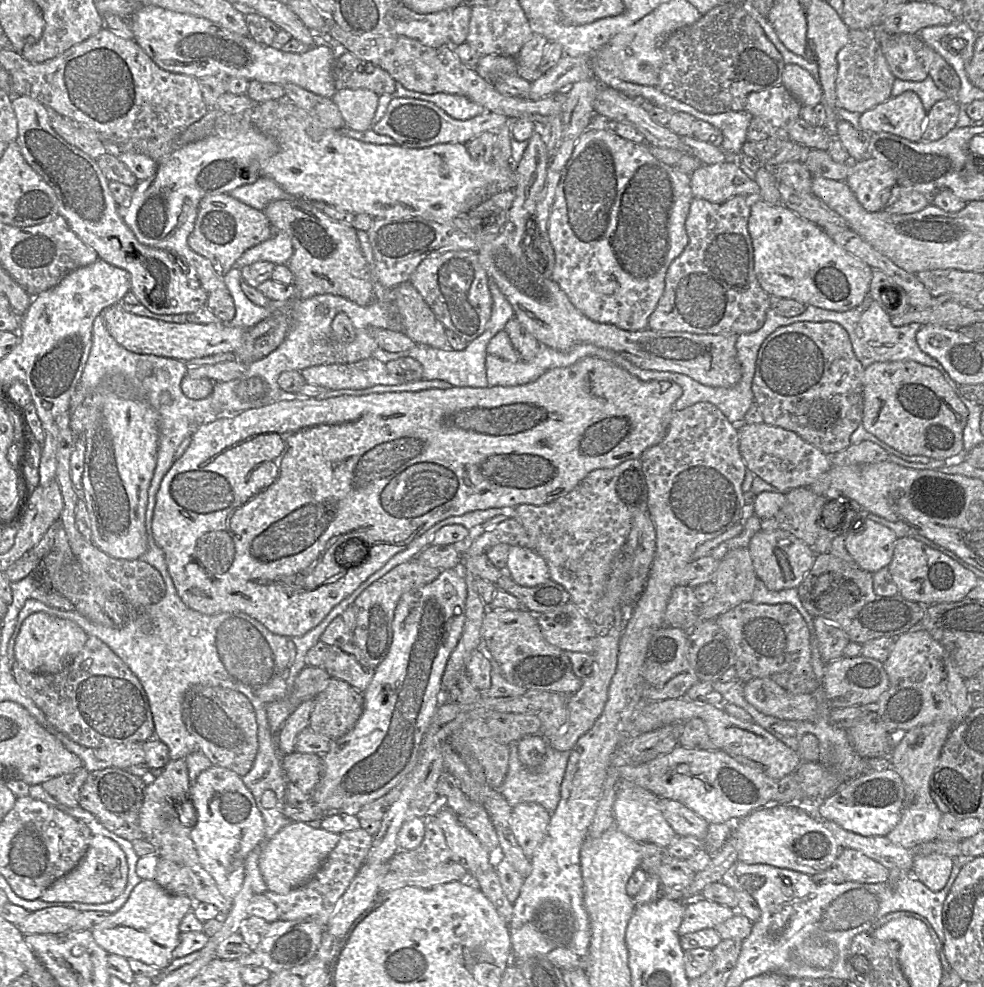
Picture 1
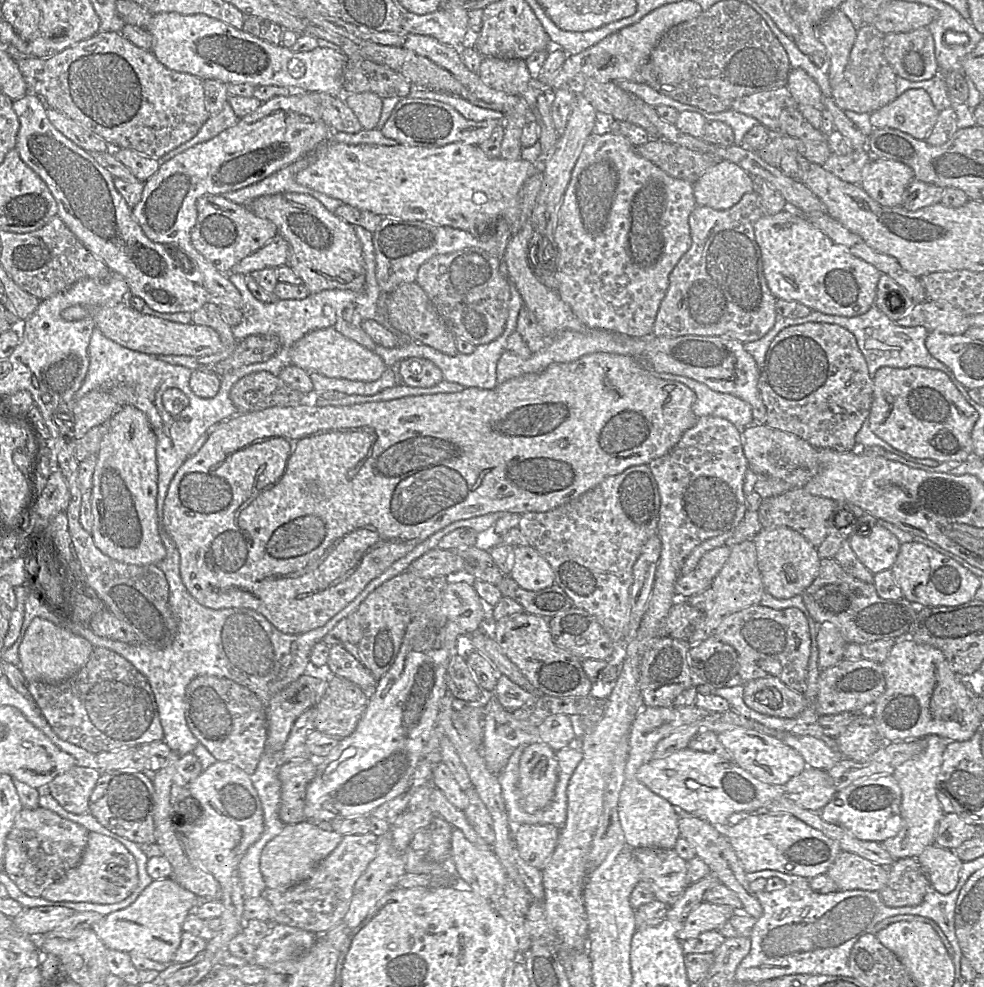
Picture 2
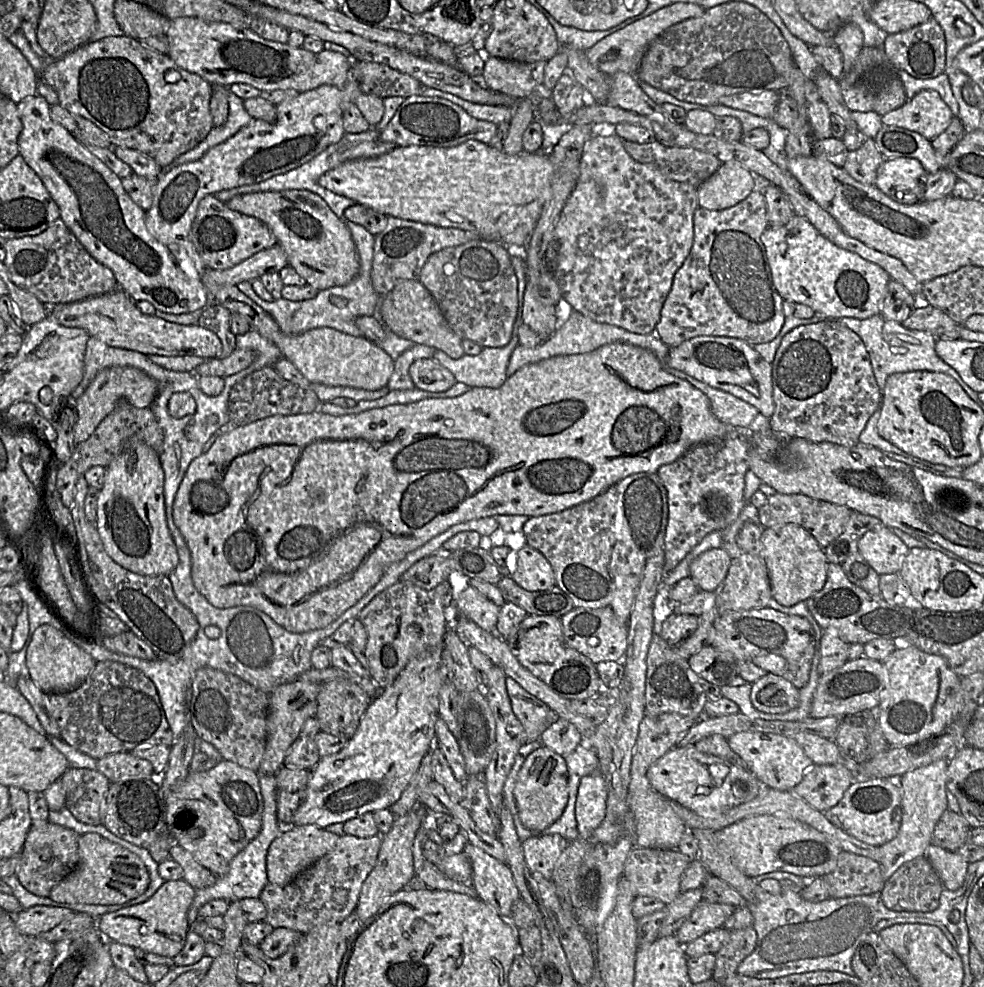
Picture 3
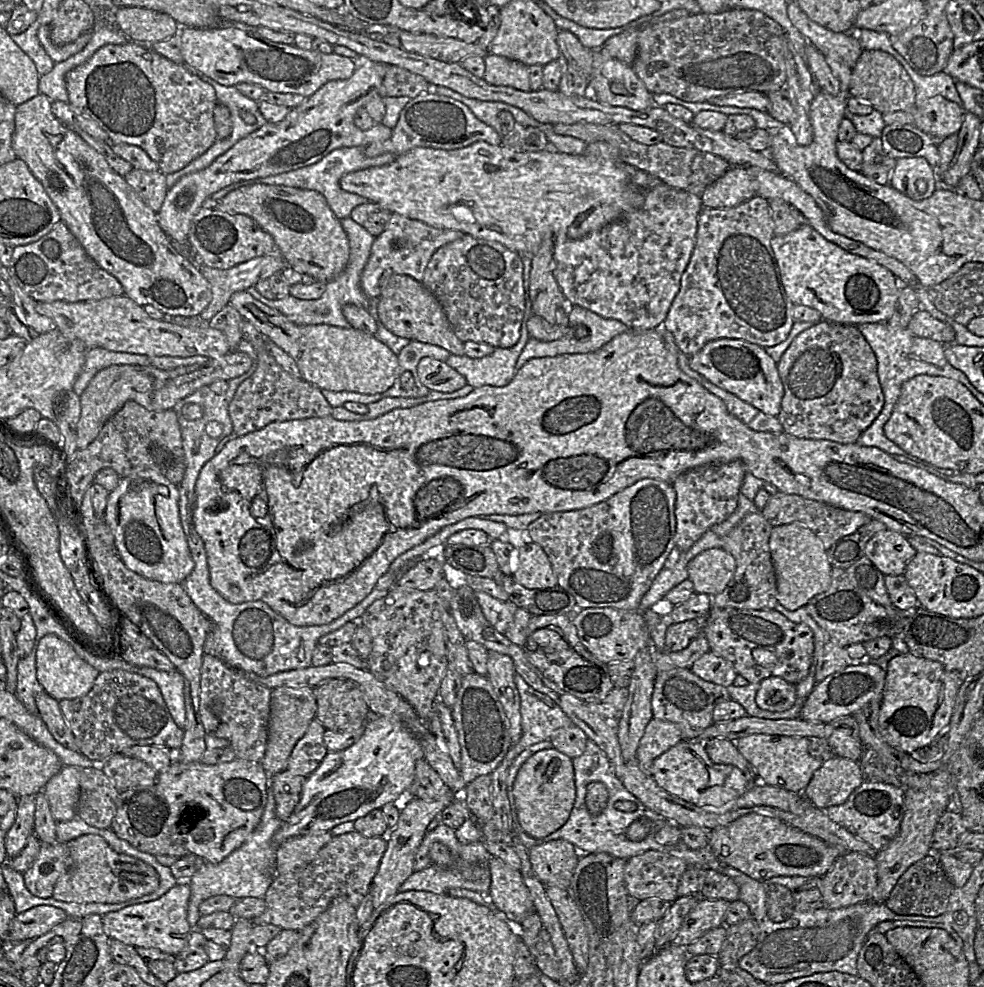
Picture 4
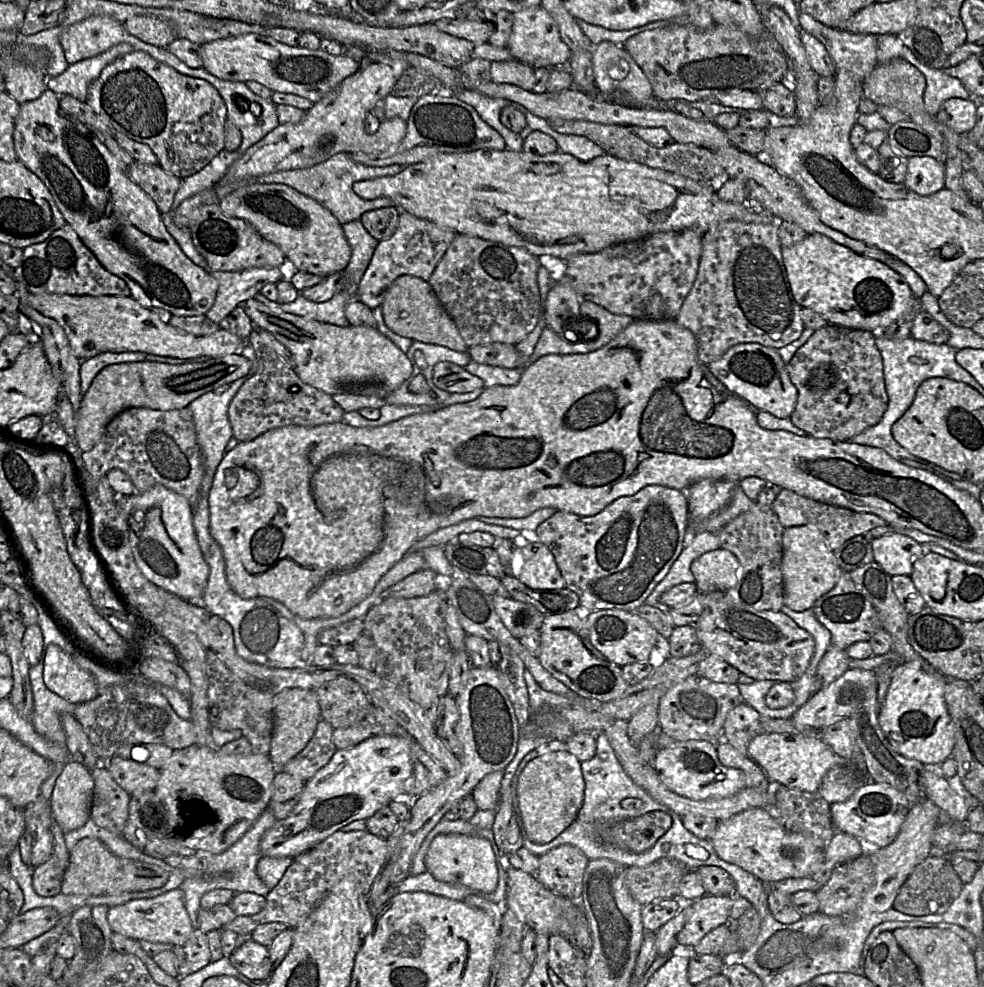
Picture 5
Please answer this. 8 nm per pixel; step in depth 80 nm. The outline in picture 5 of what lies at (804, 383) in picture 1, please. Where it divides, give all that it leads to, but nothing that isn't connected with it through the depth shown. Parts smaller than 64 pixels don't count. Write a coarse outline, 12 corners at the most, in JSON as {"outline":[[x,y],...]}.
{"outline":[[828,323],[787,363],[806,435],[850,441],[888,405],[875,333]]}

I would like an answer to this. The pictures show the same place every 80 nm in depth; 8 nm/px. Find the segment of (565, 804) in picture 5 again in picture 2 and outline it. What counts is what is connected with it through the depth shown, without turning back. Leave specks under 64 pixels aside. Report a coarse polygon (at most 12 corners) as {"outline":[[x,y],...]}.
{"outline":[[529,744],[520,759],[526,812],[552,801],[558,780],[555,751]]}

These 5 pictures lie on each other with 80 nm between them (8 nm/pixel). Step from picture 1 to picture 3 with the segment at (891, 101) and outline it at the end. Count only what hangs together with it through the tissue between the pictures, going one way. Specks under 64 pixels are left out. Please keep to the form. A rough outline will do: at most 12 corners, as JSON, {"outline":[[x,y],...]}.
{"outline":[[922,90],[882,124],[940,135],[954,117],[938,92]]}

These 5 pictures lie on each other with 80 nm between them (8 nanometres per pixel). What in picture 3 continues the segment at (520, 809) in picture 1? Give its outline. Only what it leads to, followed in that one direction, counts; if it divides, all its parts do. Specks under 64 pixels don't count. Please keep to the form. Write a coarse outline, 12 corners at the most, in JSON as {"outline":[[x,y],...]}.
{"outline":[[560,834],[522,841],[530,870],[551,879],[568,842]]}

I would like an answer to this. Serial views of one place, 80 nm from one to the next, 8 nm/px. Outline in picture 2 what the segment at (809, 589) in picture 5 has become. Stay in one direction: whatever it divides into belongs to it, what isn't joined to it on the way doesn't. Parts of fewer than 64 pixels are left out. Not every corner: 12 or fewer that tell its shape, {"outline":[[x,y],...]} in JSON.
{"outline":[[798,532],[755,535],[765,591],[801,595],[816,579],[820,556]]}

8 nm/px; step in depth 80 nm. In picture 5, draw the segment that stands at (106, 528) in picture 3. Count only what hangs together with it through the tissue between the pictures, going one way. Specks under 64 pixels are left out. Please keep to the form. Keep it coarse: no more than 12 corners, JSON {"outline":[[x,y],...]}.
{"outline":[[114,495],[143,575],[202,606],[210,568],[190,502]]}

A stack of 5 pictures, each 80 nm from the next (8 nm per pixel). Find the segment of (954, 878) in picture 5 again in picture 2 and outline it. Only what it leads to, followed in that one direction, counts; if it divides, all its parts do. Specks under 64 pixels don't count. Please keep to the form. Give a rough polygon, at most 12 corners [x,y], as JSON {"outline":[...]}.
{"outline":[[916,858],[888,867],[879,891],[889,907],[919,905],[928,878]]}

